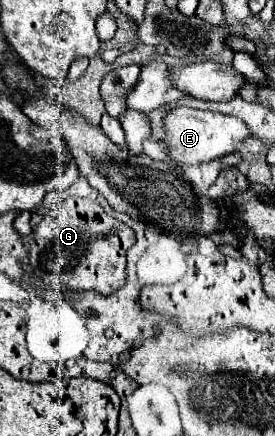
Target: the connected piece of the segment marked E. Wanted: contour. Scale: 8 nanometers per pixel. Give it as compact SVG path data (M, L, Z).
M177 107L173 111L167 111L167 115L163 117L163 129L165 137L161 139L161 143L167 147L167 155L179 165L199 165L203 161L221 159L233 153L235 147L245 137L249 137L249 129L241 119L189 107Z

